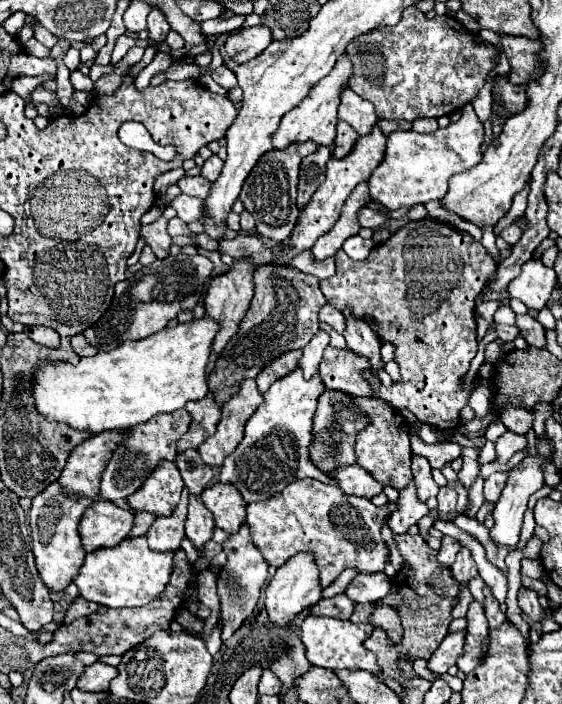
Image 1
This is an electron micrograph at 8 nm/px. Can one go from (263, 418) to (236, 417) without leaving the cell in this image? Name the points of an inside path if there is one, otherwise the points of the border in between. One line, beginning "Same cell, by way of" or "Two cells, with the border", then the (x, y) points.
Two cells, with the border (218, 469), (224, 464), (225, 458), (235, 451), (239, 442), (243, 439), (245, 424), (255, 413), (255, 410), (264, 402), (263, 395)

